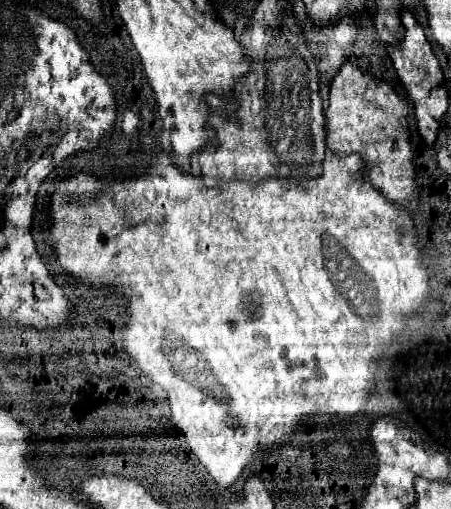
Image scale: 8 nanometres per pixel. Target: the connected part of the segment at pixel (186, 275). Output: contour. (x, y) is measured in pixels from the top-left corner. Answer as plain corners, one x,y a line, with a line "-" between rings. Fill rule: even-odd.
347,59
331,81
327,107
325,107
327,149
347,157
339,159
337,155
333,155
331,159
327,155
321,165
323,173
317,177
289,177
289,179
269,177
259,183
245,183
239,179
231,179
231,181
221,181
219,187
209,189
205,187
201,175
193,175
191,171
177,167
171,159
171,153
157,147
153,151
153,163
149,175
103,181
99,175
81,171
71,177
65,177
57,185
57,191
53,193
49,205
49,229
47,229
57,263
63,267
67,275
71,275
71,279
103,293
115,291
125,299
125,323
121,327
125,353
139,365
139,369
153,383
161,385
163,391
169,395
169,405
175,425
181,429
191,451
197,455
197,459
205,465
209,475
219,485
229,487
231,483
235,483
235,479
241,475
245,465
257,457
259,449
285,443
287,437
299,427
299,423
307,421
313,415
337,413
349,417
355,413
365,413
365,401
367,401
365,395
375,385
375,365
383,343
389,343
395,333
403,331
401,317
415,313
421,307
423,299
427,297
429,293
427,271
421,265
421,251
413,231
413,221
407,211
393,205
393,203
407,205
409,199
417,193
413,181
415,179
413,151
407,135
407,115
409,115
407,103
393,91
389,83
371,75
365,77
365,73
359,67
355,67
351,59
-
361,159
367,161
363,177
369,183
365,183
361,177
363,171
-
101,183
105,187
103,191
93,187

